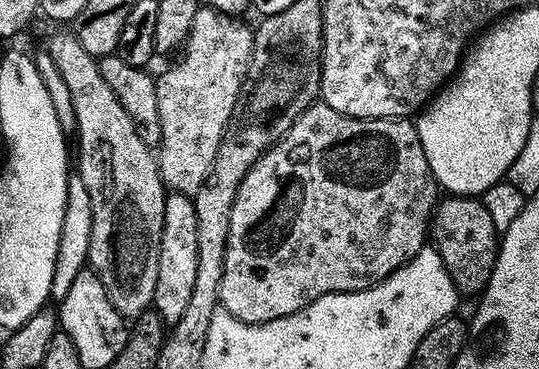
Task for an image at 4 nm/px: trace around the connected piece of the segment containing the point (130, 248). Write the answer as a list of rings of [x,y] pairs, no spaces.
[[[72,30],[57,32],[47,41],[55,67],[71,93],[71,102],[77,119],[77,148],[75,144],[75,172],[81,177],[87,194],[91,194],[91,250],[88,267],[103,282],[107,298],[119,315],[136,318],[150,311],[155,280],[158,277],[160,235],[163,232],[163,214],[167,189],[157,169],[154,149],[146,146],[131,122],[131,114],[123,110],[123,102],[115,98],[115,90],[107,86],[106,79],[97,65],[98,57],[87,54]]]

